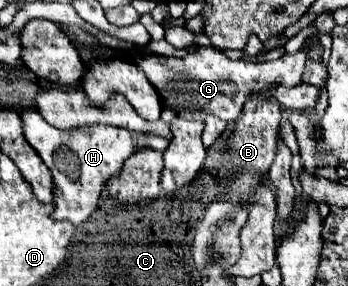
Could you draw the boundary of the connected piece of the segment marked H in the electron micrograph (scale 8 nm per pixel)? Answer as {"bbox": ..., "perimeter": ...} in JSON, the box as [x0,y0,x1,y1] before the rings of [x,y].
{"bbox":[23,110,169,226],"perimeter":[[[23,110],[25,138],[41,156],[45,166],[51,170],[55,180],[55,220],[69,220],[73,226],[83,224],[97,210],[99,196],[107,184],[107,180],[115,178],[123,168],[123,162],[135,154],[135,150],[159,150],[163,152],[169,142],[155,134],[139,134],[125,128],[115,126],[93,126],[93,128],[77,128],[77,130],[57,130],[45,122],[45,118],[33,110]]]}

